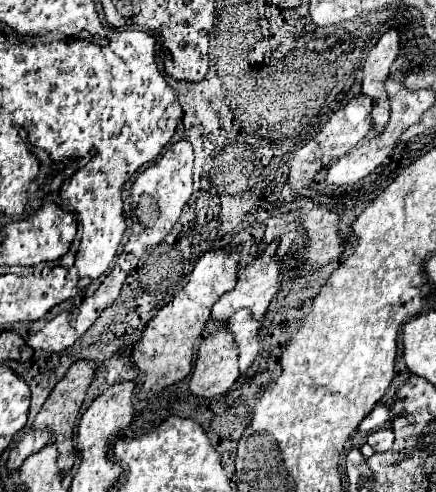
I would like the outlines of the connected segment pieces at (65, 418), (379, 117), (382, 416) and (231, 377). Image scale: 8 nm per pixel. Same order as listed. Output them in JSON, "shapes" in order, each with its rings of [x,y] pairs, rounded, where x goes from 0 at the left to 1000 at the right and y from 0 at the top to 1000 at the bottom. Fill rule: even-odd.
{"shapes":[[[[170,736],[161,744],[161,752],[151,756],[151,764],[124,785],[124,793],[115,797],[115,805],[106,809],[101,825],[92,829],[83,854],[78,854],[78,874],[115,874],[115,882],[128,890],[133,898],[133,951],[142,963],[151,963],[165,947],[170,947],[170,927],[174,927],[174,915],[170,915],[170,902],[165,902],[165,870],[170,870],[170,858],[179,850],[179,837],[188,829],[188,817],[193,817],[193,805],[197,805],[197,793],[216,768],[216,752],[220,752],[220,740],[216,736]]],[[[858,211],[858,224],[853,224],[853,252],[858,252],[862,264],[876,264],[876,260],[881,260],[885,240],[890,240],[885,224],[890,224],[885,211]]],[[[867,821],[867,825],[858,825],[858,833],[826,858],[826,866],[821,866],[821,878],[835,878],[835,882],[844,882],[844,878],[858,878],[858,874],[867,874],[867,870],[876,870],[876,866],[885,866],[885,858],[890,858],[890,833],[876,825],[876,821]]],[[[500,671],[468,687],[431,776],[436,797],[459,809],[491,809],[518,801],[546,764],[546,715],[528,675]]]]}

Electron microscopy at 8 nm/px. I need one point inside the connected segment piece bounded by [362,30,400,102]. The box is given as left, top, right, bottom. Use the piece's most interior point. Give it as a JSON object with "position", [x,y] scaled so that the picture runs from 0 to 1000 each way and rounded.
{"position":[860,142]}

